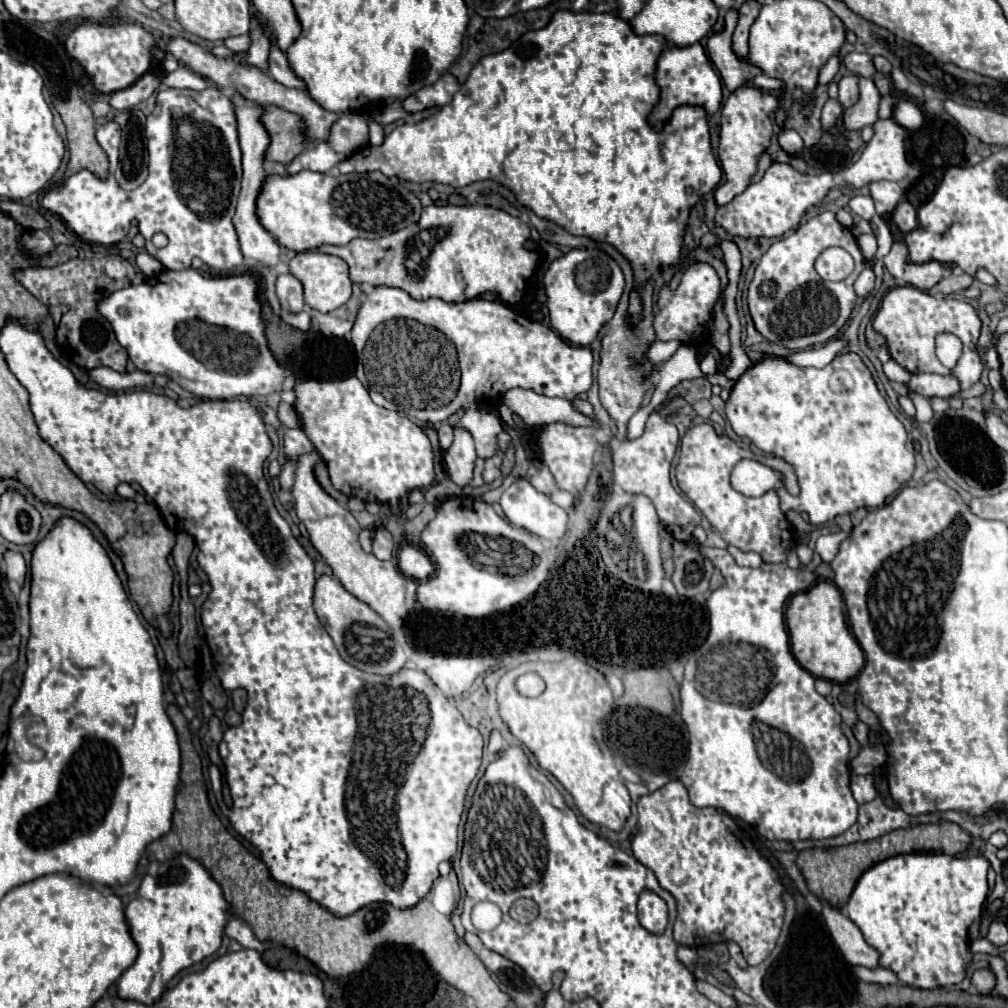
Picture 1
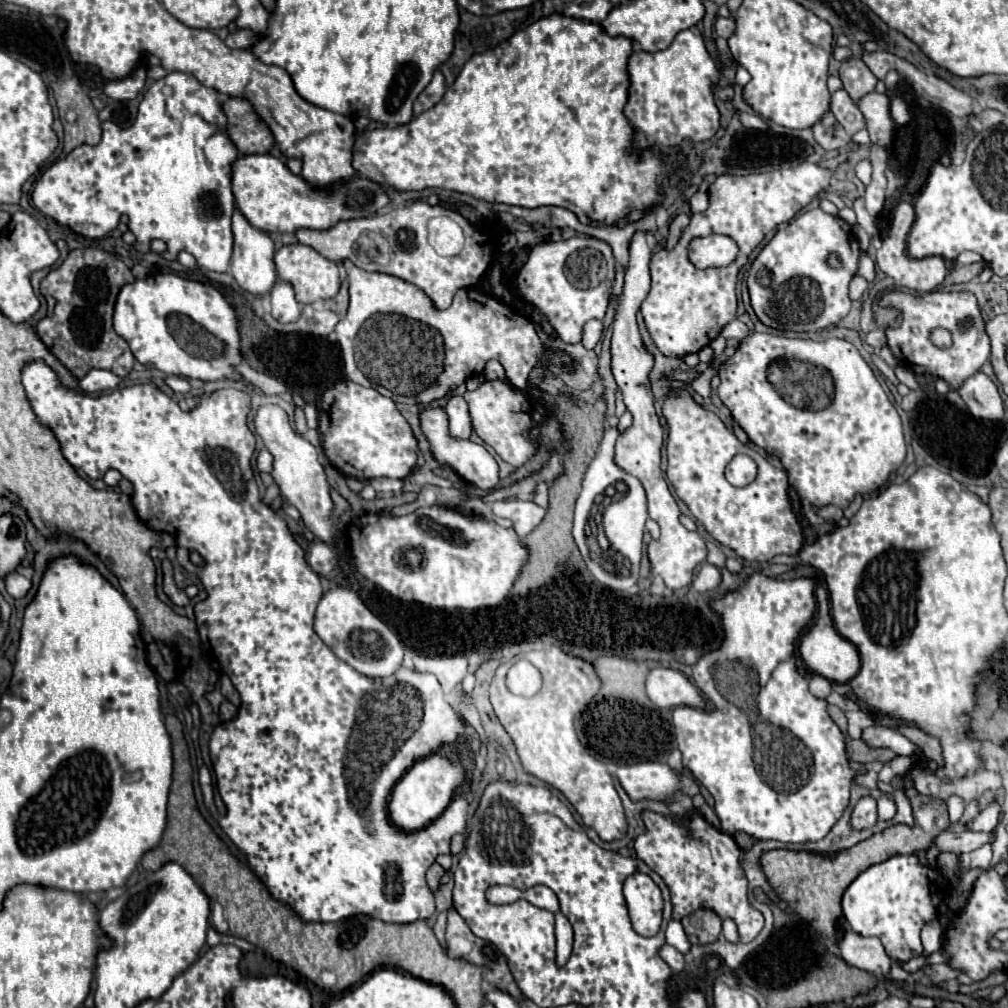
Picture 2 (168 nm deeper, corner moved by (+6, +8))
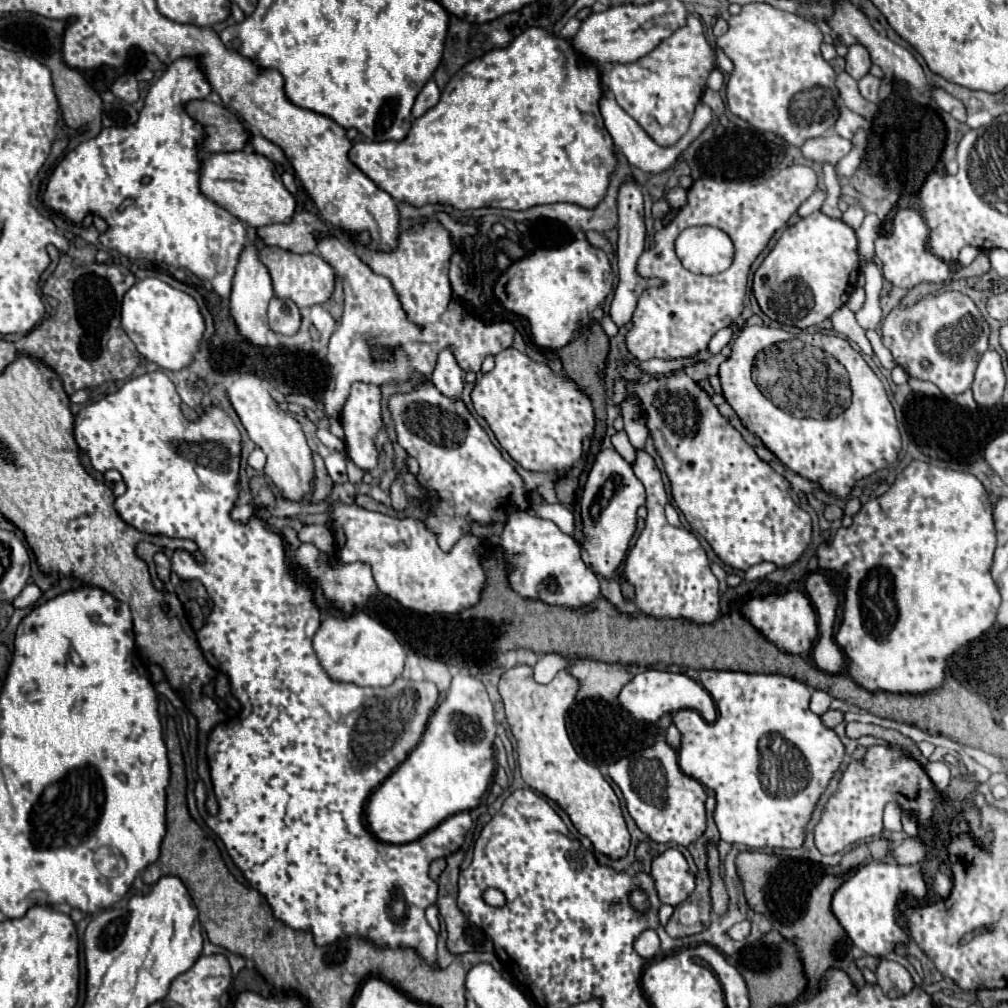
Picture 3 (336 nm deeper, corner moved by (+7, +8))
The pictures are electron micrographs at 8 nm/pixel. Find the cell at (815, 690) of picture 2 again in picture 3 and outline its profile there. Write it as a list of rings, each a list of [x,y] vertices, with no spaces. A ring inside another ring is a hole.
[[[815,689],[811,693],[811,711],[817,713],[817,715],[823,715],[827,709],[829,709],[829,703],[831,703],[831,695],[827,691],[821,691],[821,689]]]

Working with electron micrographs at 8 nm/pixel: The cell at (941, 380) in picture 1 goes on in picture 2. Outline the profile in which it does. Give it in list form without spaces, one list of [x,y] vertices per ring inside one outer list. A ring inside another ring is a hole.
[[[978,371],[972,375],[960,389],[958,393],[962,395],[964,403],[970,407],[970,413],[976,419],[990,419],[990,421],[1002,421],[1004,415],[1004,405],[1002,397],[998,393],[996,383]]]

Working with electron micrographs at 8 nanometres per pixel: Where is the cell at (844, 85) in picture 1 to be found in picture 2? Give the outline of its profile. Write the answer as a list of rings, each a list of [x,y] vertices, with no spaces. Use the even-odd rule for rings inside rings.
[[[844,89],[832,93],[832,113],[836,121],[846,129],[848,135],[854,135],[856,131],[866,127],[862,111],[858,109],[858,105],[850,99],[850,95]]]

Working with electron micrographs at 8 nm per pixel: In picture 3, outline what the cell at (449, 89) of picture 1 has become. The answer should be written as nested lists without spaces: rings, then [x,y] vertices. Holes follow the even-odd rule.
[[[433,79],[427,81],[427,85],[421,89],[421,93],[419,93],[417,99],[415,99],[415,105],[413,105],[413,117],[417,119],[417,117],[421,117],[427,109],[435,107],[435,105],[439,103],[439,97],[441,97],[441,91],[439,91],[437,83],[435,83]]]

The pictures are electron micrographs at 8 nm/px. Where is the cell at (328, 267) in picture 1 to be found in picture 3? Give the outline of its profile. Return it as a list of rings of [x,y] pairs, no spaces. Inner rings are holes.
[[[263,247],[259,255],[273,279],[275,295],[293,299],[297,307],[313,307],[317,303],[325,303],[331,297],[335,287],[335,269],[321,255],[315,255],[315,253],[297,255],[279,247]]]

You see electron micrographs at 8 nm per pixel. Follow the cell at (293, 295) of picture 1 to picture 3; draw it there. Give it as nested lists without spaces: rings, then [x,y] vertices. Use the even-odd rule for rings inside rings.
[[[273,297],[269,303],[269,327],[275,333],[283,333],[283,335],[293,335],[299,329],[301,323],[301,315],[297,305],[291,299],[279,299]]]

